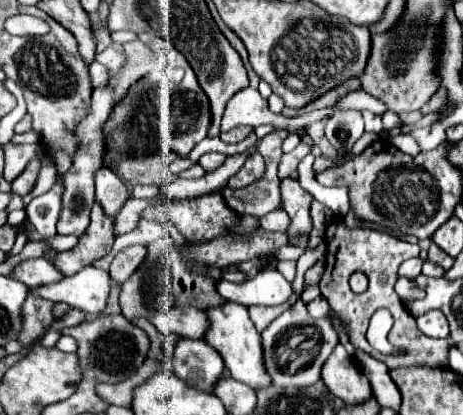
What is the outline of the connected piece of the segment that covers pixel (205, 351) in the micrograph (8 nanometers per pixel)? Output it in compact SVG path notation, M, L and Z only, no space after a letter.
M180 338L178 342L172 342L172 356L176 376L198 390L212 390L224 372L220 354L204 340Z

